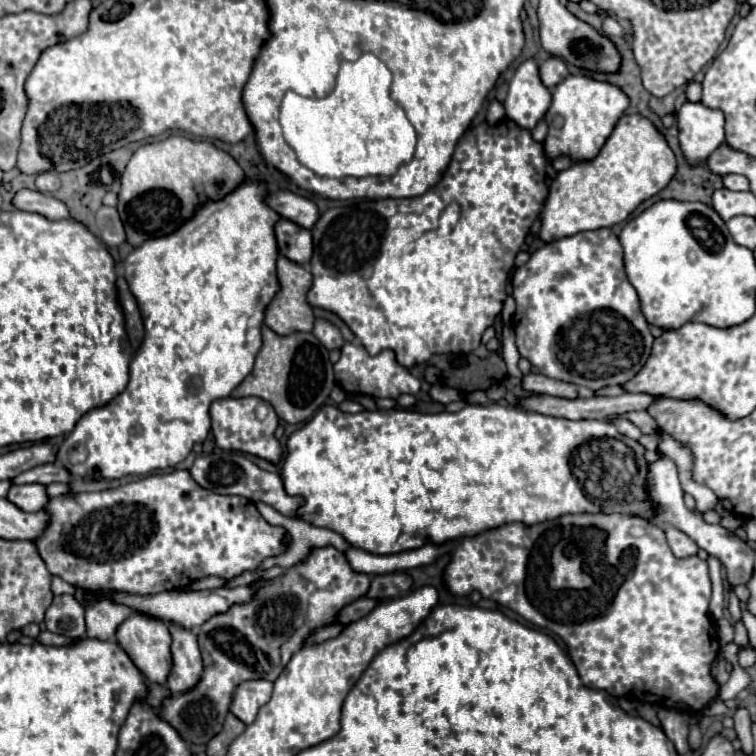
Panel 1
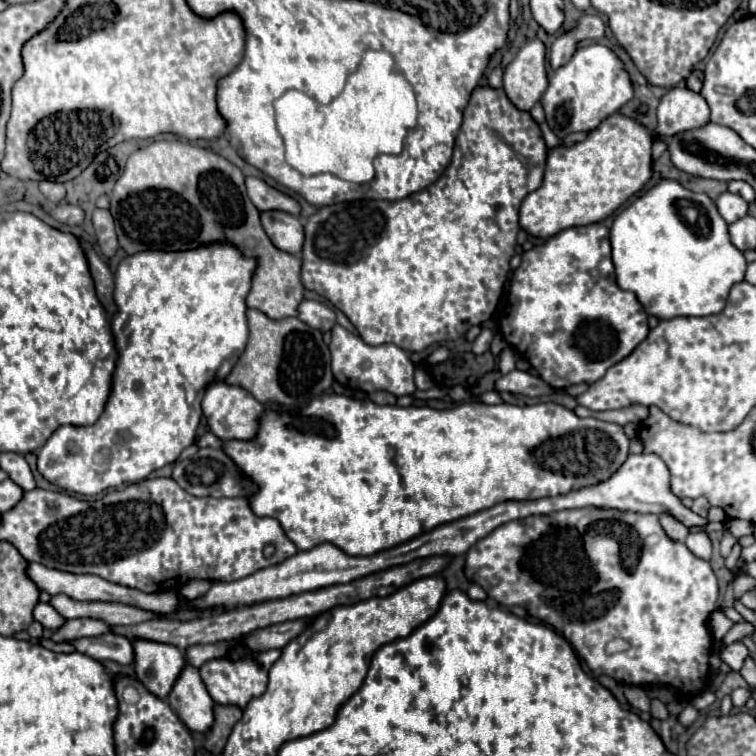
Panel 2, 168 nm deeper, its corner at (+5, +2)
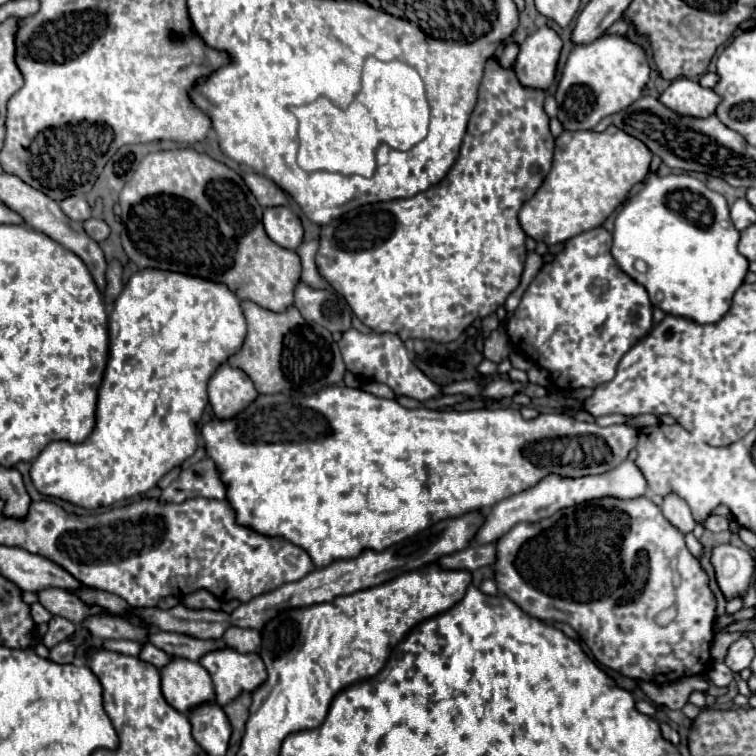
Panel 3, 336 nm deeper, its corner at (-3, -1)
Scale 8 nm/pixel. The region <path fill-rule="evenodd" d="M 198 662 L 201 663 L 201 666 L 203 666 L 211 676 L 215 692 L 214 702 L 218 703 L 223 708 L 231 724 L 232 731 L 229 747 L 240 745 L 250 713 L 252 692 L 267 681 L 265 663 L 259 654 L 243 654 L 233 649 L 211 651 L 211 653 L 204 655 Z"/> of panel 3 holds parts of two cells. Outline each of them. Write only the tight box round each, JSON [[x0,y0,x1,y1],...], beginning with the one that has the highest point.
[[200,649,267,707],[222,692,252,747]]

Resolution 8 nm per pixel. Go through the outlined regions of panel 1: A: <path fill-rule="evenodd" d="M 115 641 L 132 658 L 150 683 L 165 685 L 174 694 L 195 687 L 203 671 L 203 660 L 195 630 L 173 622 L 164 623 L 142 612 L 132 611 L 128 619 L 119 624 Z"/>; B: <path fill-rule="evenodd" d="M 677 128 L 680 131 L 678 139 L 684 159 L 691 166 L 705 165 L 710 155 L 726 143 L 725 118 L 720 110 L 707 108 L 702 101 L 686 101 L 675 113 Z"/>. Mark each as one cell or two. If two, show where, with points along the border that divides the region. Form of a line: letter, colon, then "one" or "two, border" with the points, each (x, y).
A: two, border (167, 623), (170, 635), (171, 657), (170, 670), (167, 673), (164, 684)
B: one

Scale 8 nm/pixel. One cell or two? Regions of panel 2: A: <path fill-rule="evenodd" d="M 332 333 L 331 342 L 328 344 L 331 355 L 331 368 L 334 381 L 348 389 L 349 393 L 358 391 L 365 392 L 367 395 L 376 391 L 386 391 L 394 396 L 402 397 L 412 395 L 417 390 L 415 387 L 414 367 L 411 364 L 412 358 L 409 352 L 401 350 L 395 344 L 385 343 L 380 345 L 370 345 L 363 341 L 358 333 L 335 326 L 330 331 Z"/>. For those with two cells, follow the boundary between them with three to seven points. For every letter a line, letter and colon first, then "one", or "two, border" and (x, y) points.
A: one

